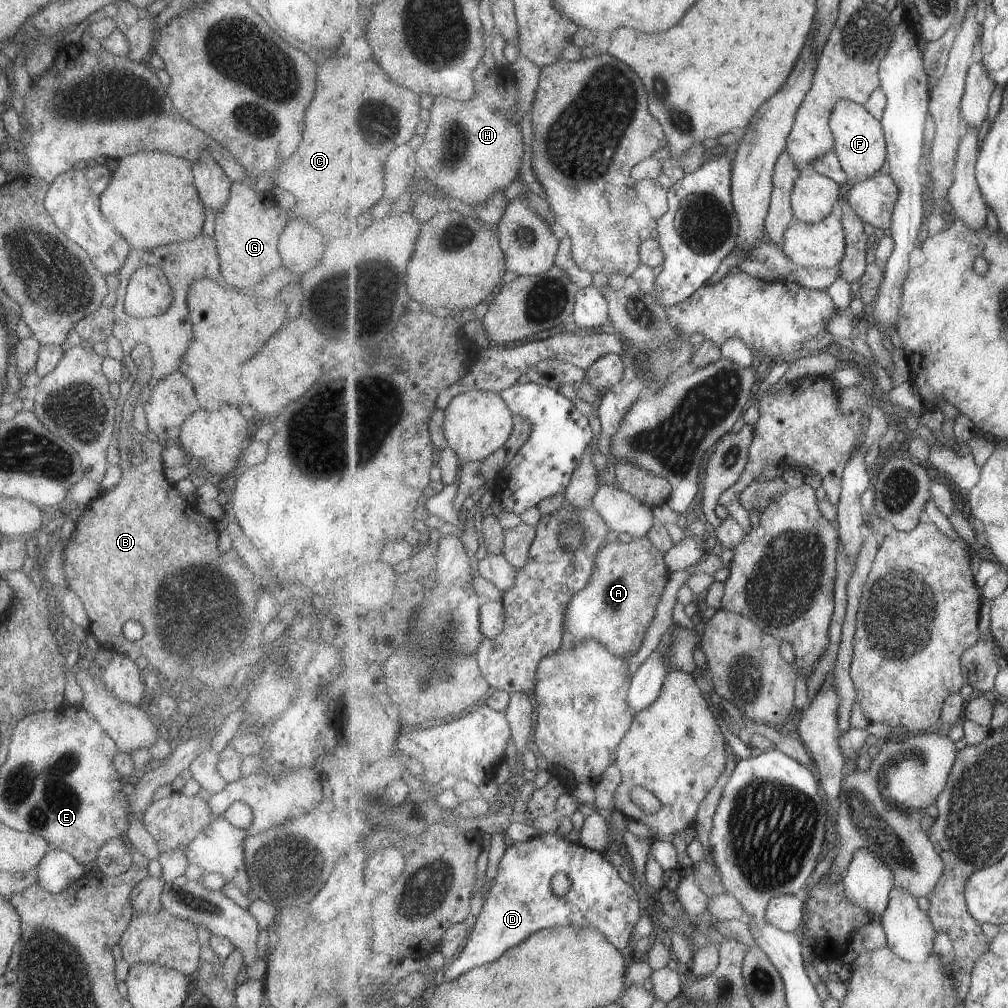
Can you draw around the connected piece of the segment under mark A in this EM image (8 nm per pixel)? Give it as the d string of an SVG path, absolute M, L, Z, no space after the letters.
M635 537L631 542L625 544L616 540L610 544L605 545L597 556L595 556L595 572L591 576L591 582L577 592L573 596L573 600L567 606L567 614L565 614L565 630L573 636L573 646L581 646L587 644L585 640L595 638L599 640L609 652L614 653L615 656L633 656L636 654L643 638L647 634L647 628L655 616L655 610L661 602L663 590L669 582L671 570L669 570L666 560L669 554L665 554L646 537Z

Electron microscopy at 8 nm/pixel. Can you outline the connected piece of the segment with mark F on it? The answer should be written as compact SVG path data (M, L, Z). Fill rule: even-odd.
M843 99L835 106L830 118L831 130L835 138L835 151L842 168L856 182L863 182L875 176L888 160L888 145L882 120L877 120L864 105Z

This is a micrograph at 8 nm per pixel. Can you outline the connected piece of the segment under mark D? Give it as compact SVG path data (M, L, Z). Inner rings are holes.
M555 833L543 834L537 838L531 838L529 842L517 842L509 847L499 864L499 876L493 880L489 898L484 902L472 935L467 941L462 952L455 957L453 962L446 962L442 968L445 980L451 981L473 968L485 966L496 962L509 950L517 944L529 939L531 934L543 928L551 926L579 926L579 928L595 928L607 936L607 940L619 950L629 946L631 934L635 931L635 926L641 919L641 902L631 886L631 882L621 880L619 870L607 859L604 854L589 850L582 844L573 844L567 842L563 836ZM563 873L571 881L570 890L564 896L557 896L553 892L553 878L555 874Z

